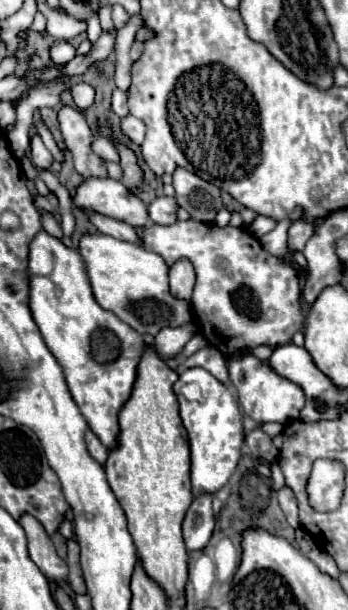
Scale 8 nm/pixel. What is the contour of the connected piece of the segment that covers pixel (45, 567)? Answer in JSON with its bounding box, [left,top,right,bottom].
[19,514,67,582]

